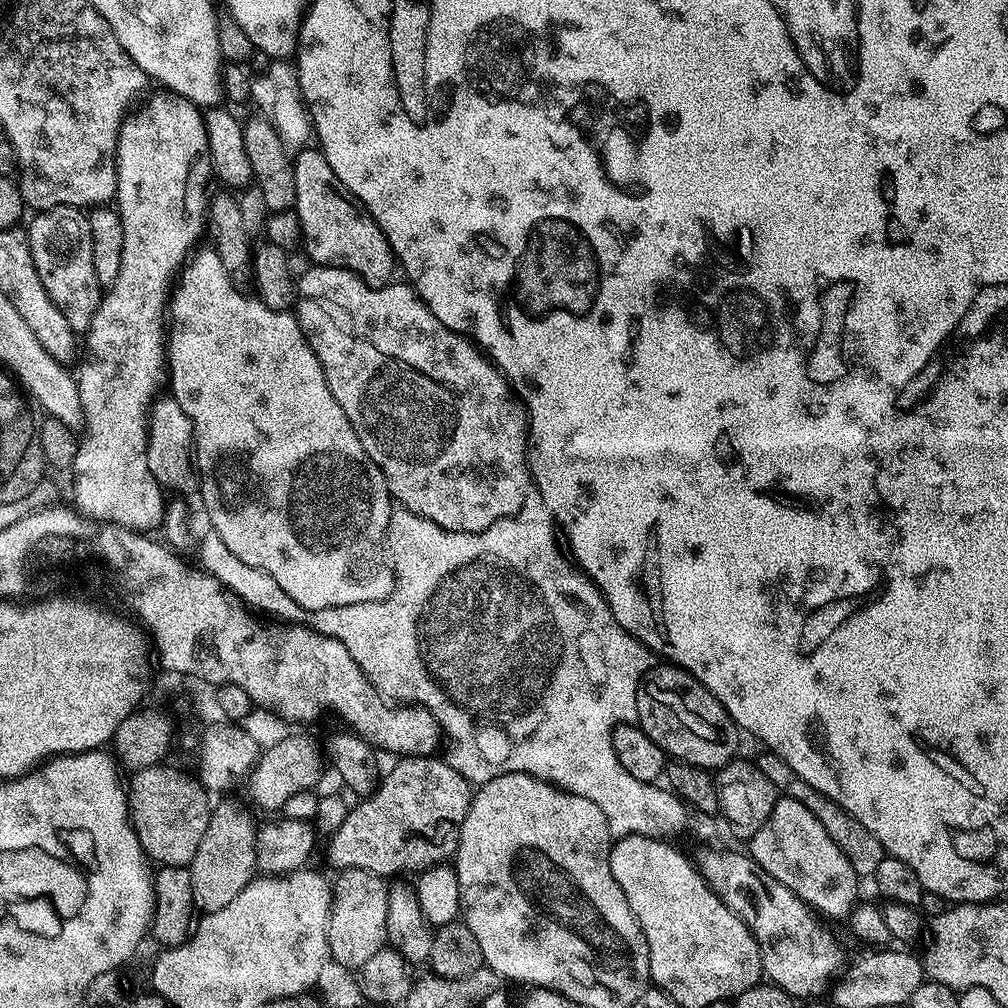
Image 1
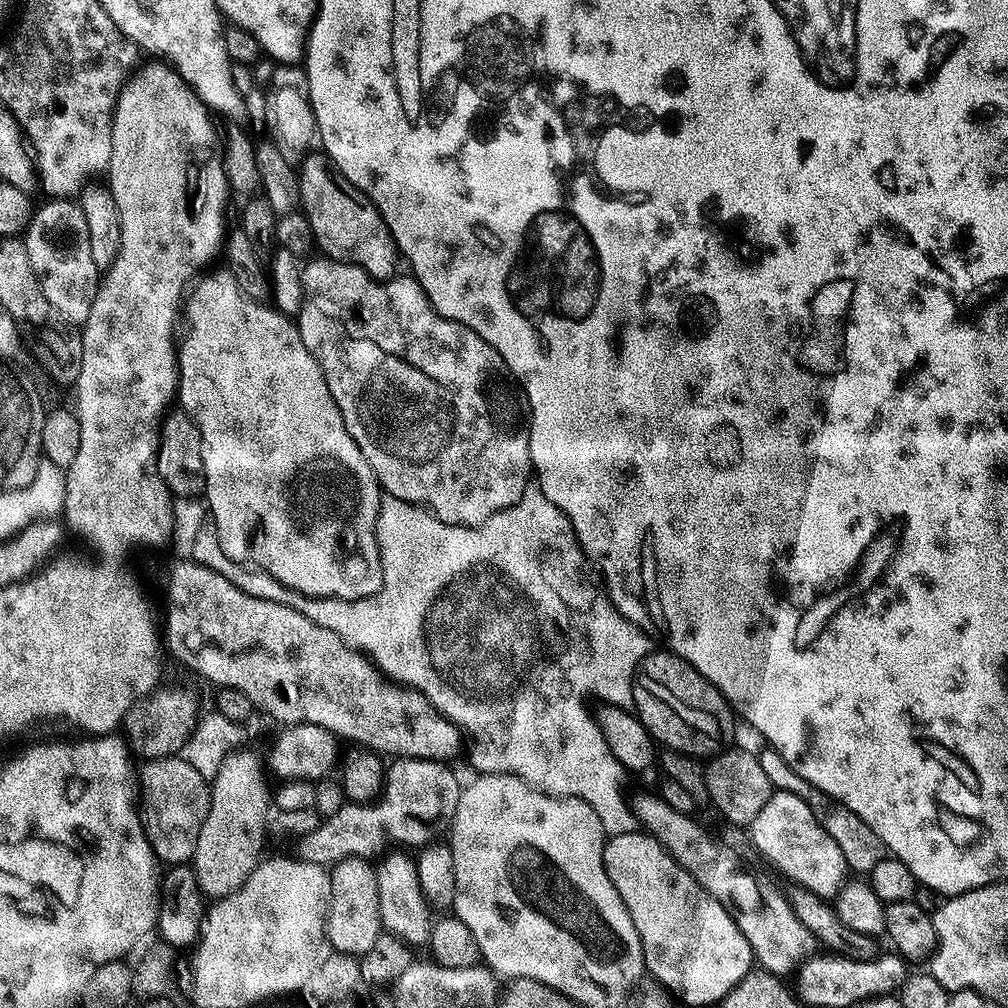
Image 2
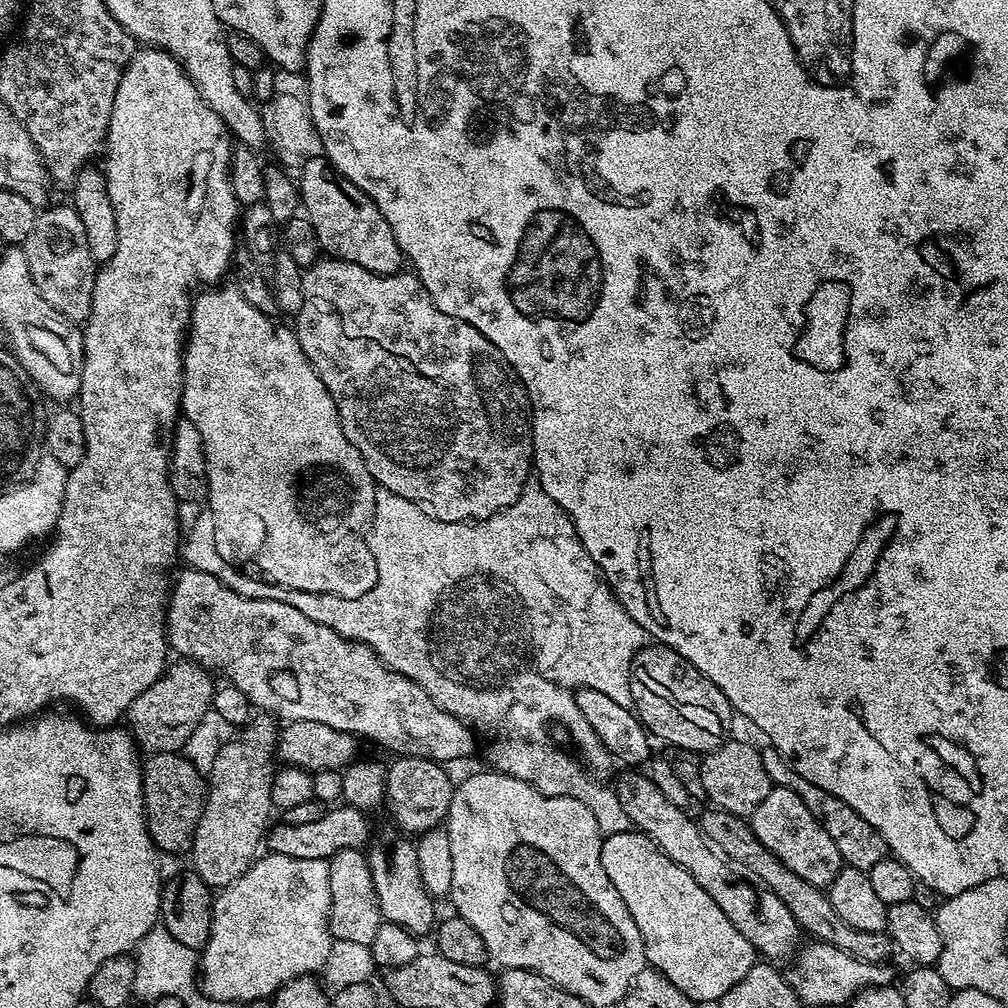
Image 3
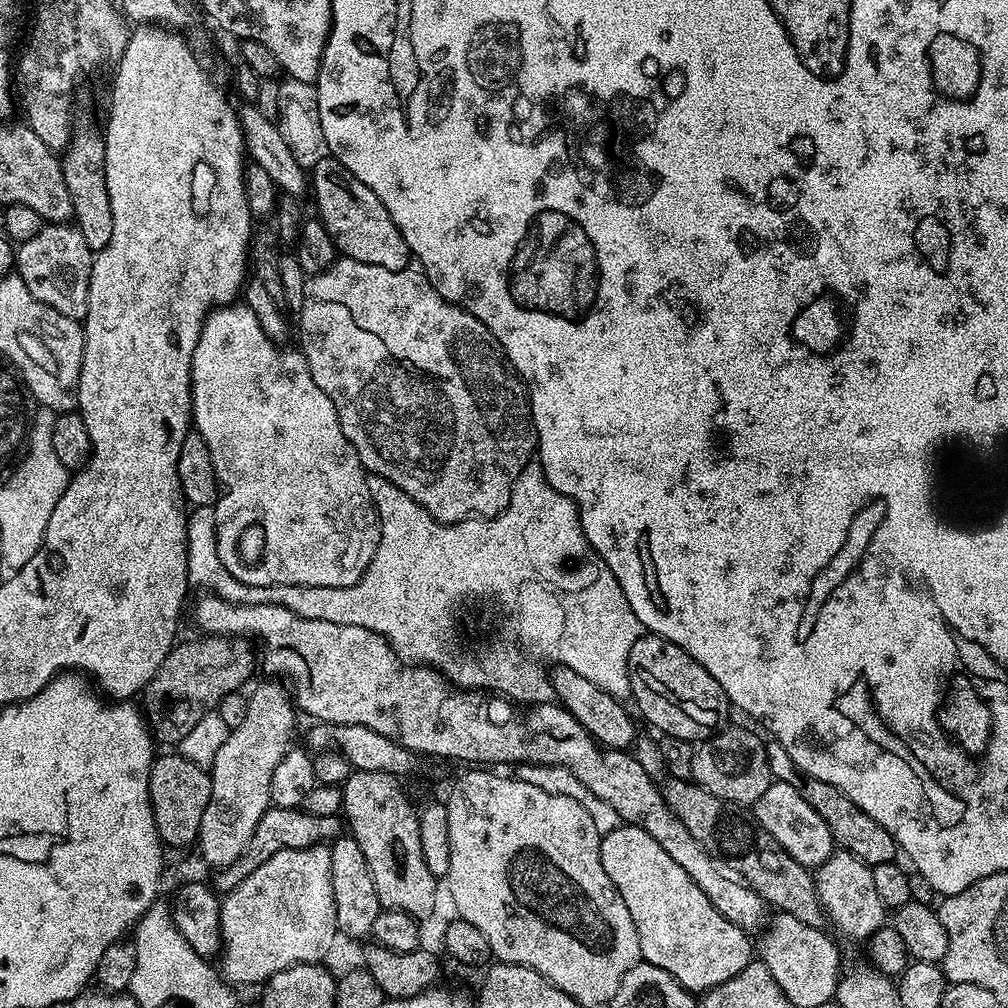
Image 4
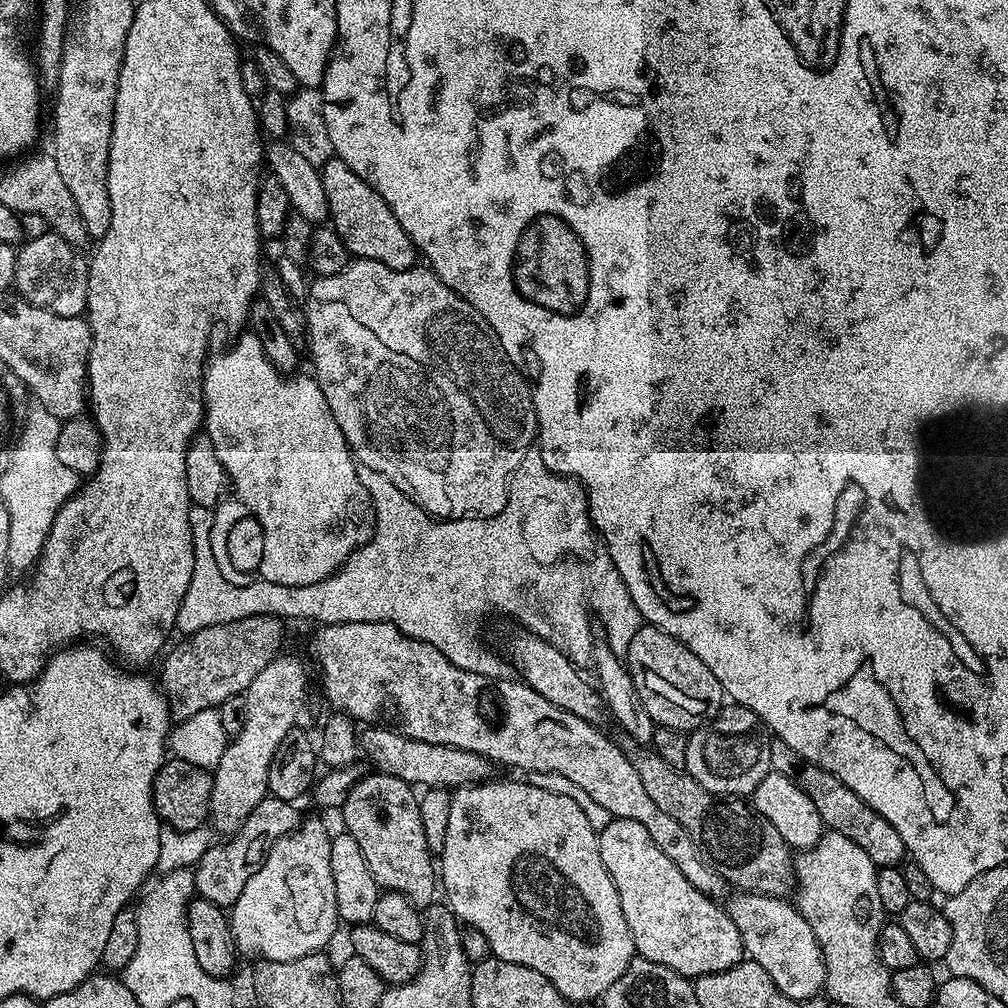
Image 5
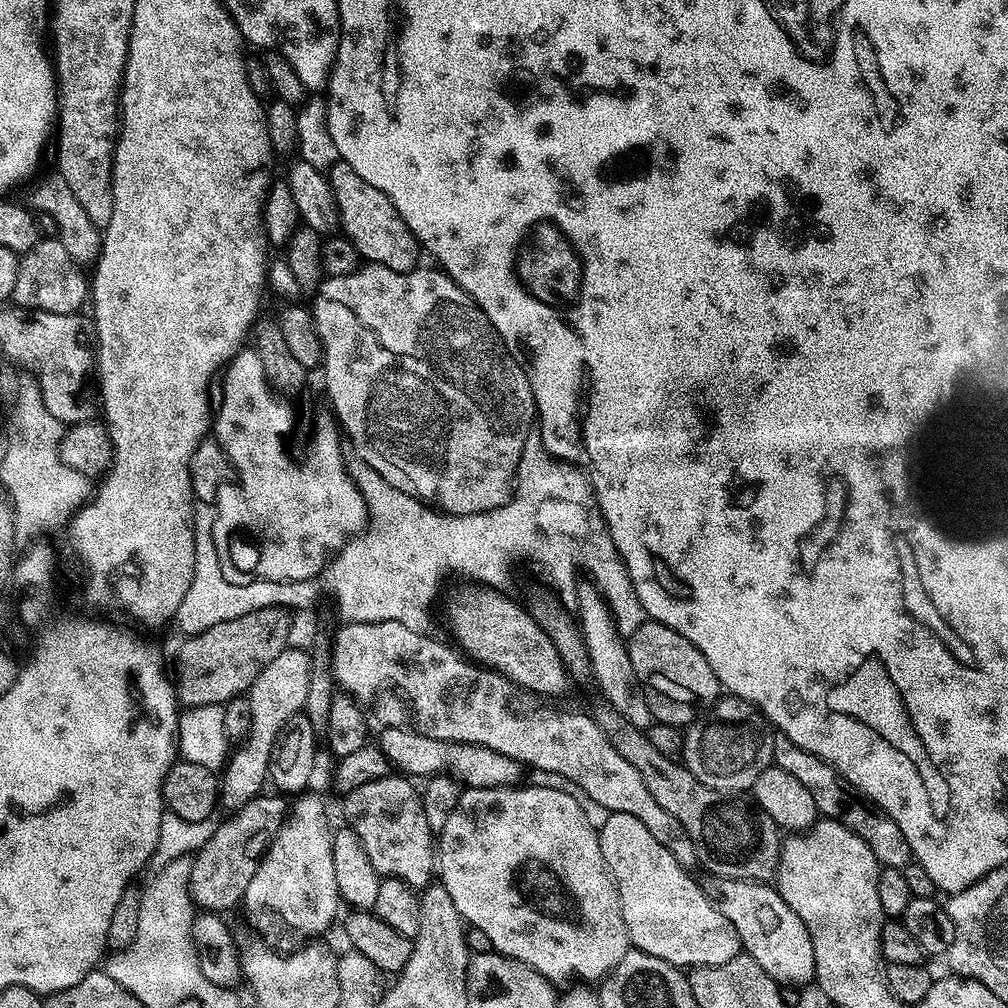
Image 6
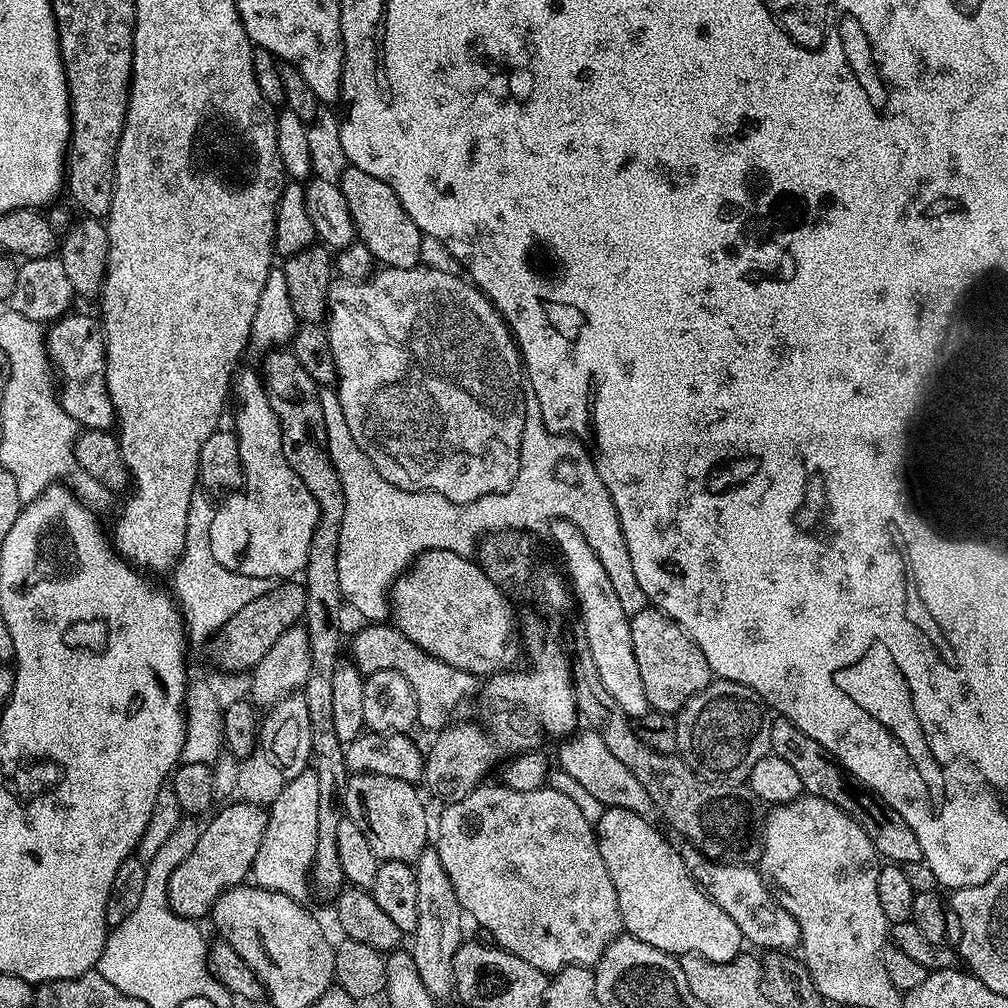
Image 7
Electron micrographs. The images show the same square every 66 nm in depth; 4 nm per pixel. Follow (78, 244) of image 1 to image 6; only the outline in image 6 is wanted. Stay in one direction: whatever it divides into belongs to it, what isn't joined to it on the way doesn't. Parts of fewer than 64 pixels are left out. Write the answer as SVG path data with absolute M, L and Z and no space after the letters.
M42 238L31 250L20 256L18 282L14 282L11 303L20 310L49 312L55 316L70 316L85 307L90 296L90 280L66 254L66 246L58 238Z

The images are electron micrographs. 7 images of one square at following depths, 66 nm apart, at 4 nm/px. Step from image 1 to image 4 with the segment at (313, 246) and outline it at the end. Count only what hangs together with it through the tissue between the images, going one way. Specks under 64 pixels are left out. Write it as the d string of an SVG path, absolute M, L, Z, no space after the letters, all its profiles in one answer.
M329 154L311 168L310 196L316 199L315 215L322 226L326 226L326 234L330 234L341 257L395 272L409 267L410 253L398 226L394 226L394 218L390 218L386 206L378 202L378 194L374 194L366 182L358 182L335 156Z

